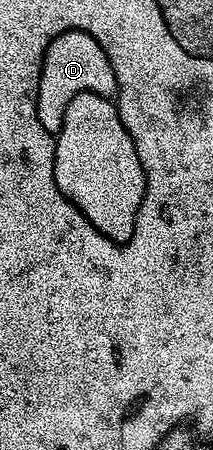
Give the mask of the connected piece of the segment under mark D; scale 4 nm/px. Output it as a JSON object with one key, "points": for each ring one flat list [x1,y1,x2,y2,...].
{"points":[[67,31,57,37,46,49,40,75,44,78,44,83,38,83,38,101,42,101,40,112,42,117,46,117,50,121,54,121,60,114,66,113,66,105,70,105,70,101,74,101,74,97,78,97,78,93,98,93,98,97,112,99,118,92,118,77,114,73,114,65,110,65,110,57,106,57,106,53,97,39,93,35,87,35,84,31]]}

